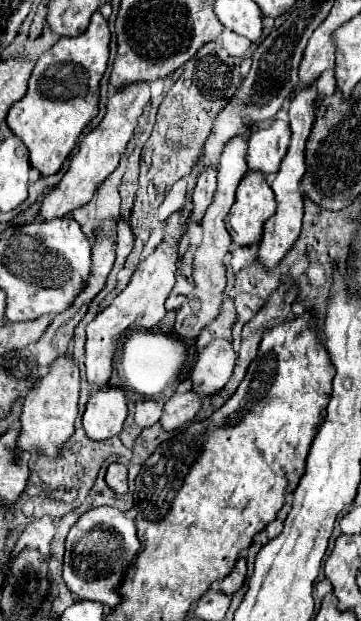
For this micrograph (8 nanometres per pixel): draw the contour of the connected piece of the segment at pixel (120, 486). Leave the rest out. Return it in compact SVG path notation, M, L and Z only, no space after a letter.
M118 462L110 464L106 470L106 484L112 492L126 494L128 492L128 468Z

